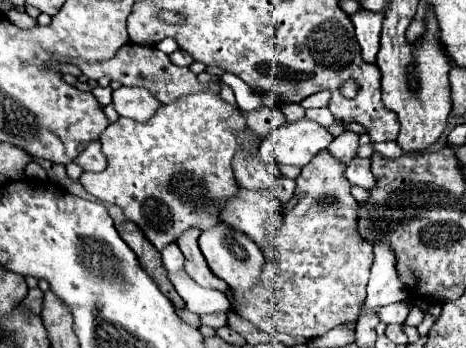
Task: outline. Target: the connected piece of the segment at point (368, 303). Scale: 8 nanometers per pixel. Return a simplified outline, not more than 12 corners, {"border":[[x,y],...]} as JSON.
{"border":[[374,242],[374,266],[362,312],[404,298],[390,244]]}

